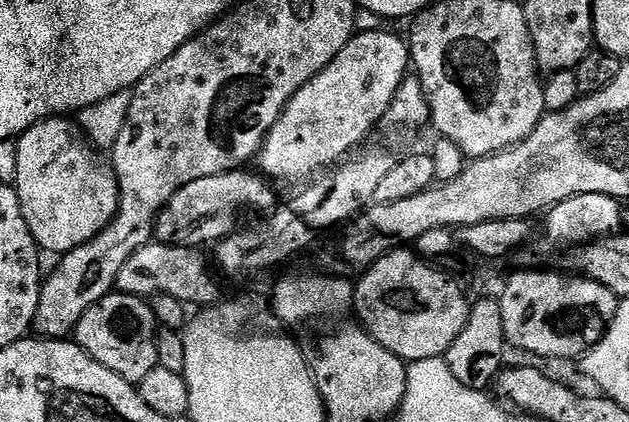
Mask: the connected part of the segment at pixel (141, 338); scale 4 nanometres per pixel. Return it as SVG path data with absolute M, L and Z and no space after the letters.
M115 291L84 311L72 337L83 351L96 359L96 363L104 363L108 371L116 371L116 375L124 379L141 383L148 371L158 368L156 339L159 328L149 304L143 298Z

